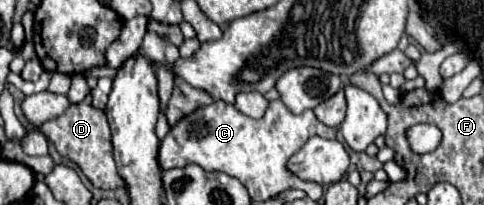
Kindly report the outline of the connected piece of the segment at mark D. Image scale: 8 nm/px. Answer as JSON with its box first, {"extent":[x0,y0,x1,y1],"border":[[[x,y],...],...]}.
{"extent":[42,95,124,189],"border":[[[90,95],[80,105],[70,105],[68,111],[64,111],[60,117],[44,123],[42,133],[56,145],[60,155],[70,157],[84,171],[84,175],[92,181],[94,187],[116,189],[124,185],[112,157],[112,141],[110,141],[110,127],[106,115],[104,111],[94,109],[90,105]]]}

